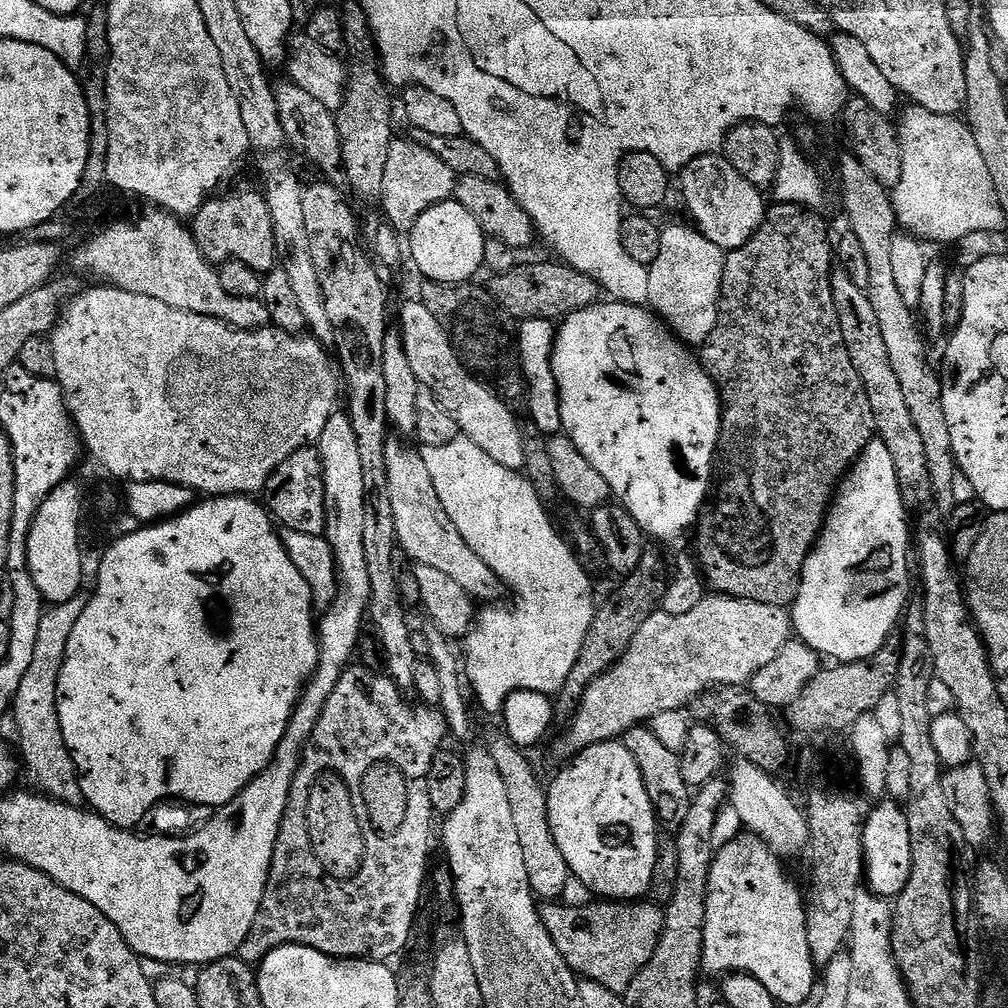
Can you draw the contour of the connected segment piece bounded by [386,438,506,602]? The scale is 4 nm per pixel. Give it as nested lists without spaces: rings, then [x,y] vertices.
[[[390,438],[386,442],[386,471],[390,481],[390,503],[394,509],[394,526],[396,527],[396,542],[399,551],[407,556],[413,565],[431,566],[441,574],[447,574],[462,590],[466,590],[473,601],[488,600],[484,602],[496,602],[500,595],[505,595],[506,589],[498,574],[466,546],[466,538],[458,534],[458,526],[450,522],[450,514],[442,507],[442,501],[438,498],[438,490],[434,490],[434,481],[430,479],[430,470],[426,470],[426,462],[419,451],[407,448],[405,441],[400,438]]]

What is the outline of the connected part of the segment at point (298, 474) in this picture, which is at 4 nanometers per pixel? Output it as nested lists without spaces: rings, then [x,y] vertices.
[[[309,446],[290,454],[290,458],[286,458],[286,462],[282,462],[282,466],[278,466],[278,470],[274,470],[274,474],[268,479],[267,496],[266,507],[277,525],[298,530],[298,534],[323,536],[326,526],[326,490],[324,489],[324,459],[320,457],[319,447]]]

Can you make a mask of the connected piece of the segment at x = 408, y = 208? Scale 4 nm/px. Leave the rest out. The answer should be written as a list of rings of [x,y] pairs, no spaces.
[[[393,139],[390,155],[386,158],[386,175],[382,182],[382,198],[379,207],[384,208],[383,219],[392,225],[395,232],[411,233],[418,218],[430,206],[453,199],[456,195],[457,174],[438,158],[429,148],[419,144],[415,139]]]

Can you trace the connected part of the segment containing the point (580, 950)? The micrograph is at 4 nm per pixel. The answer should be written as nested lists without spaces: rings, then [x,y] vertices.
[[[544,902],[539,909],[550,938],[554,938],[554,946],[558,946],[562,958],[577,977],[593,980],[606,986],[606,990],[621,994],[628,989],[630,982],[634,982],[634,978],[638,978],[646,962],[650,962],[664,929],[664,913],[652,902],[593,902],[581,908],[572,908],[563,902]]]

